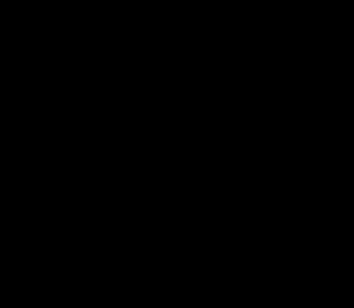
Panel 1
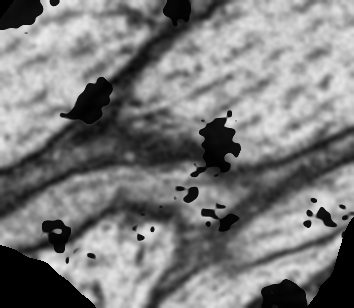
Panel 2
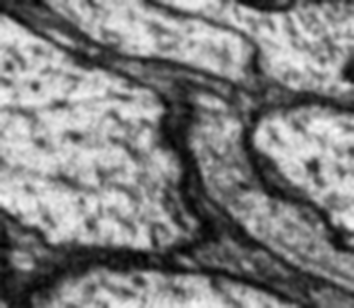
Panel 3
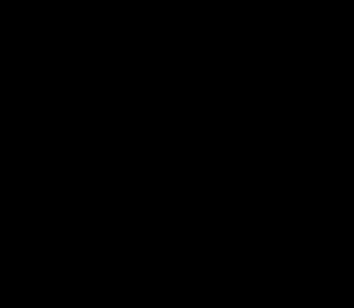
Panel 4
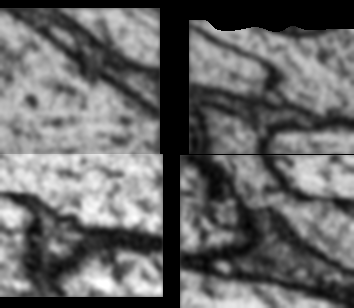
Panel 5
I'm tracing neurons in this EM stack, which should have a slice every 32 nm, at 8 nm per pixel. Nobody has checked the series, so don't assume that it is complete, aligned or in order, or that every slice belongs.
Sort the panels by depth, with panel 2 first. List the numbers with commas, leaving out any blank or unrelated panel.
2, 5, 3

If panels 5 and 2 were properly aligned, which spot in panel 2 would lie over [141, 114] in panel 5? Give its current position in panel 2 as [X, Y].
[249, 161]

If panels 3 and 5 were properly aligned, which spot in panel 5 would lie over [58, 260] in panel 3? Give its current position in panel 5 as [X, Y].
[89, 245]

